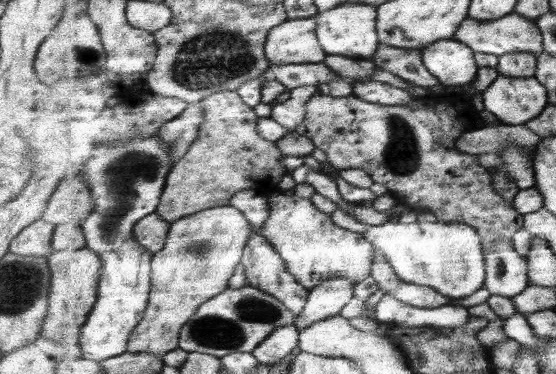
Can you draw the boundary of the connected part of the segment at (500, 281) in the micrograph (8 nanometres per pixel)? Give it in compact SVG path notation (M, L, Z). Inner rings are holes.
M498 240L494 253L487 255L487 289L493 295L516 298L531 287L529 259L516 251L516 245L508 240Z

